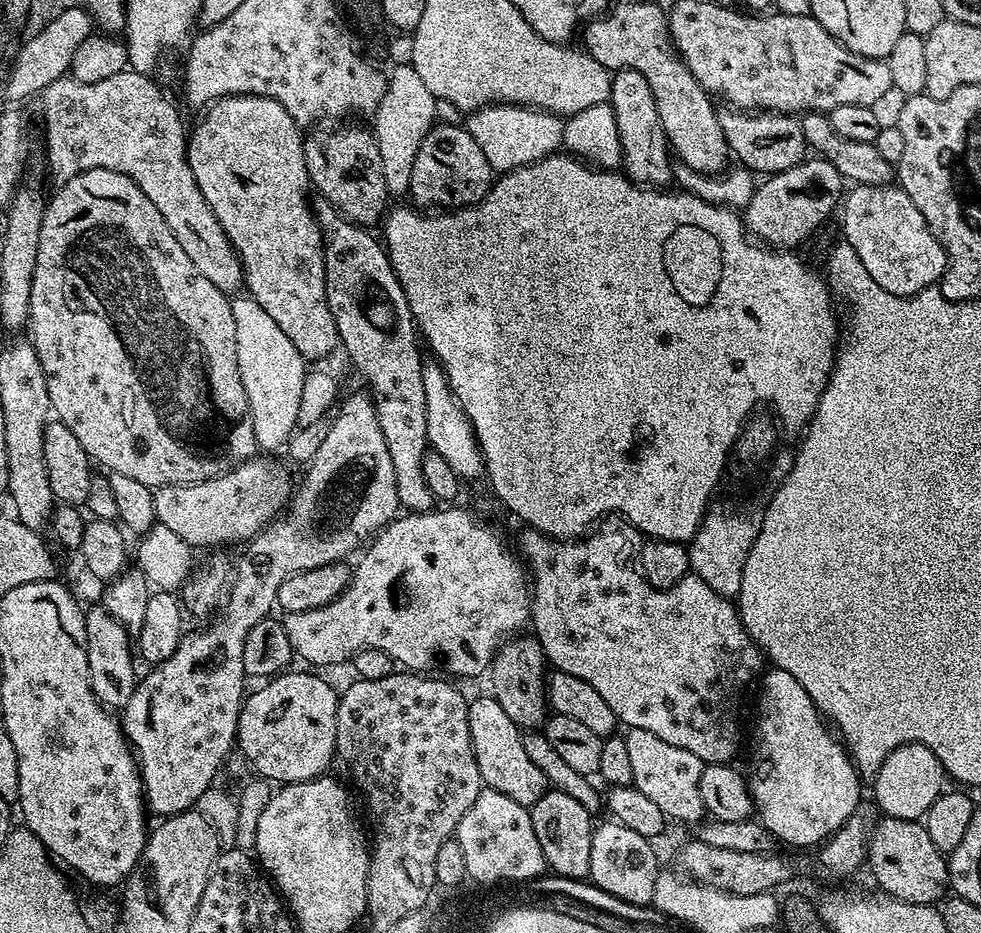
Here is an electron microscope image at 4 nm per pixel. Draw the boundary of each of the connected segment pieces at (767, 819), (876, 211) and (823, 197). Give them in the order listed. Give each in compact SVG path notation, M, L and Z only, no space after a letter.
M778 667L771 671L765 671L759 681L760 744L752 748L752 776L750 772L754 812L781 845L820 846L862 802L862 777L848 749L834 735L806 690L802 690L798 678Z
M858 184L851 191L842 200L843 239L854 246L858 258L862 258L862 266L866 266L870 273L870 278L874 278L882 290L890 290L890 294L899 296L913 296L924 288L933 287L948 269L948 255L938 238L934 238L930 226L926 226L922 210L910 202L903 188L892 184Z
M805 158L798 166L771 173L765 180L768 181L761 188L759 185L753 191L750 202L742 210L742 219L744 227L757 241L777 250L792 250L797 247L795 244L802 243L835 208L837 211L846 188L844 177L840 176L838 170L834 170L834 166L830 166L830 162L823 158Z

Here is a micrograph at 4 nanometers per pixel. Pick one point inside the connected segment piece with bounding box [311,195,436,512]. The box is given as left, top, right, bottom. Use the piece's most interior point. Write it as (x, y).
(374, 323)

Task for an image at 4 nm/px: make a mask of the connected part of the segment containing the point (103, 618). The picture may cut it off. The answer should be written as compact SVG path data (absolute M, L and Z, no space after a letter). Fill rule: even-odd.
M103 606L87 609L84 612L84 625L86 626L84 649L88 659L88 677L94 694L105 708L123 710L126 702L130 702L138 683L133 641L130 639L128 631L122 626L122 622L118 622L118 618L110 615Z

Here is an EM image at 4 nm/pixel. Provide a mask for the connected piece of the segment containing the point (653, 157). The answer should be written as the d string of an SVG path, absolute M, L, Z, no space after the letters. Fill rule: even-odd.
M619 69L612 78L610 103L618 122L623 175L641 186L671 185L674 180L674 160L658 118L658 106L654 106L654 94L650 94L646 78L642 78L638 70Z

